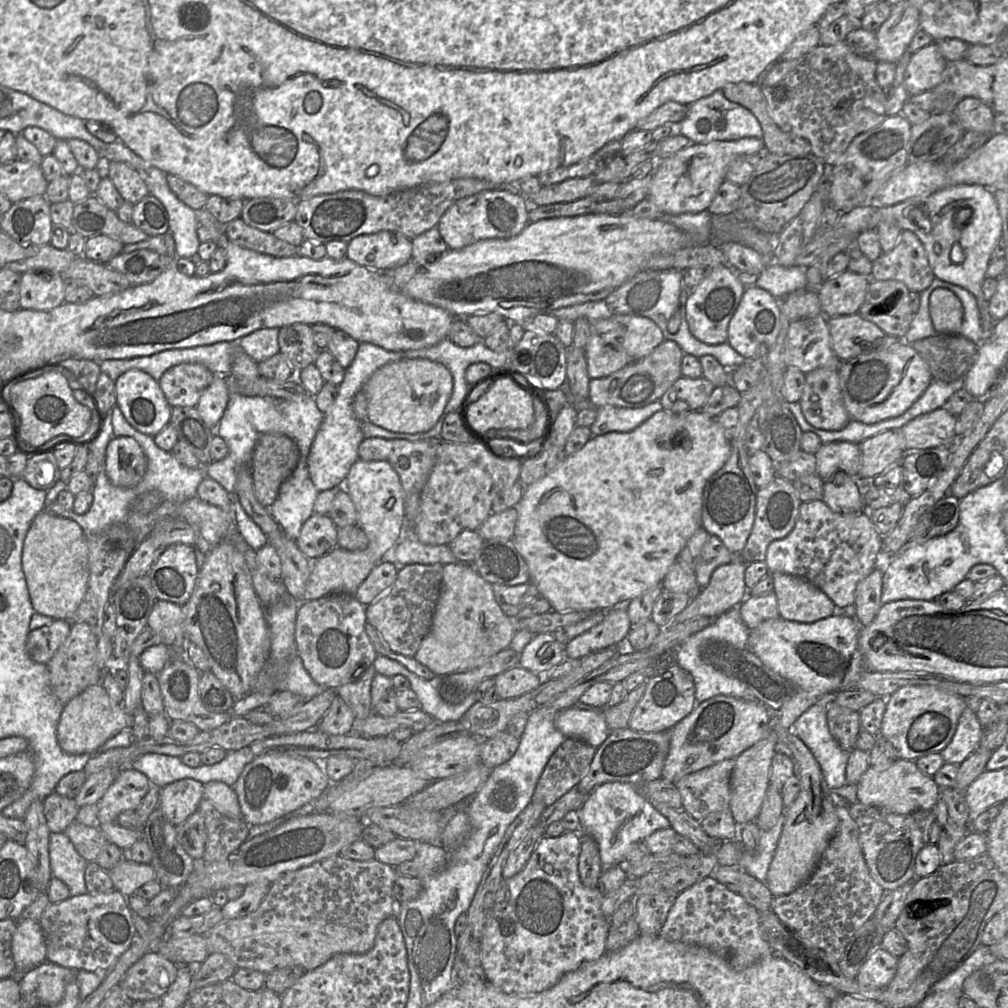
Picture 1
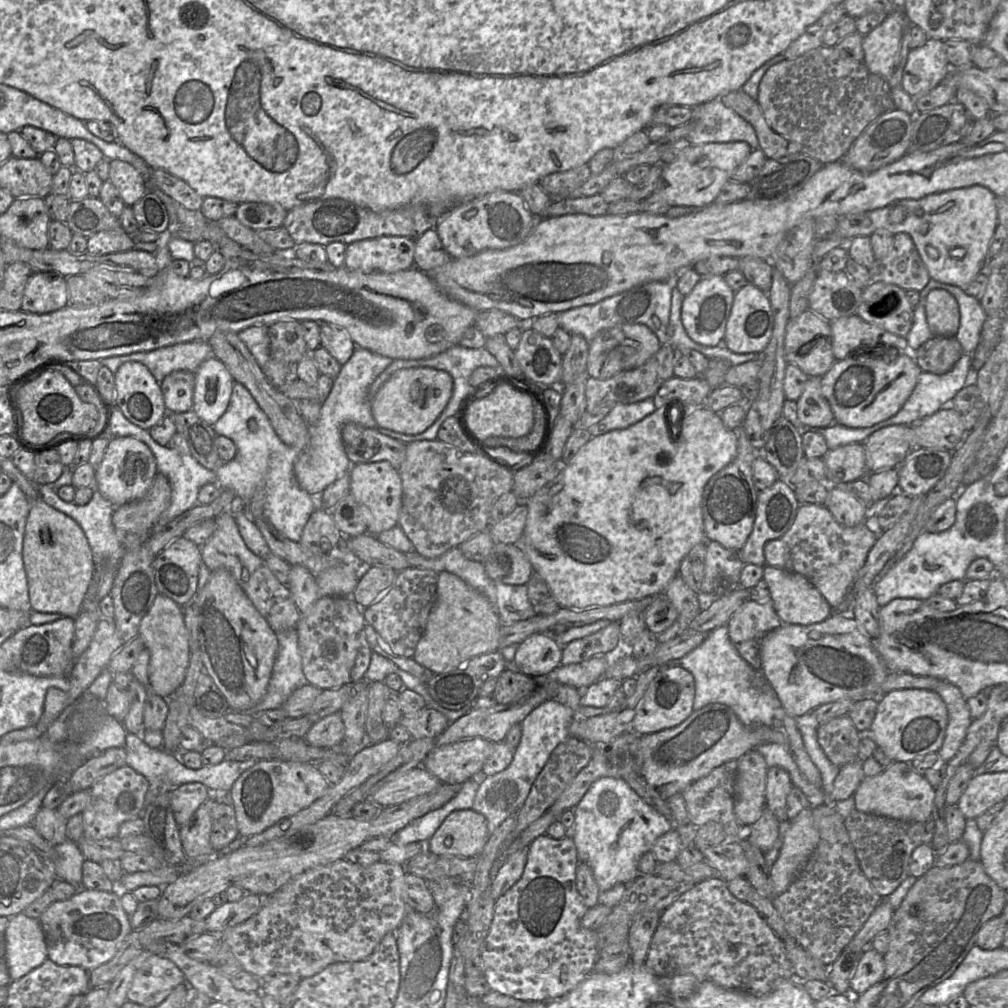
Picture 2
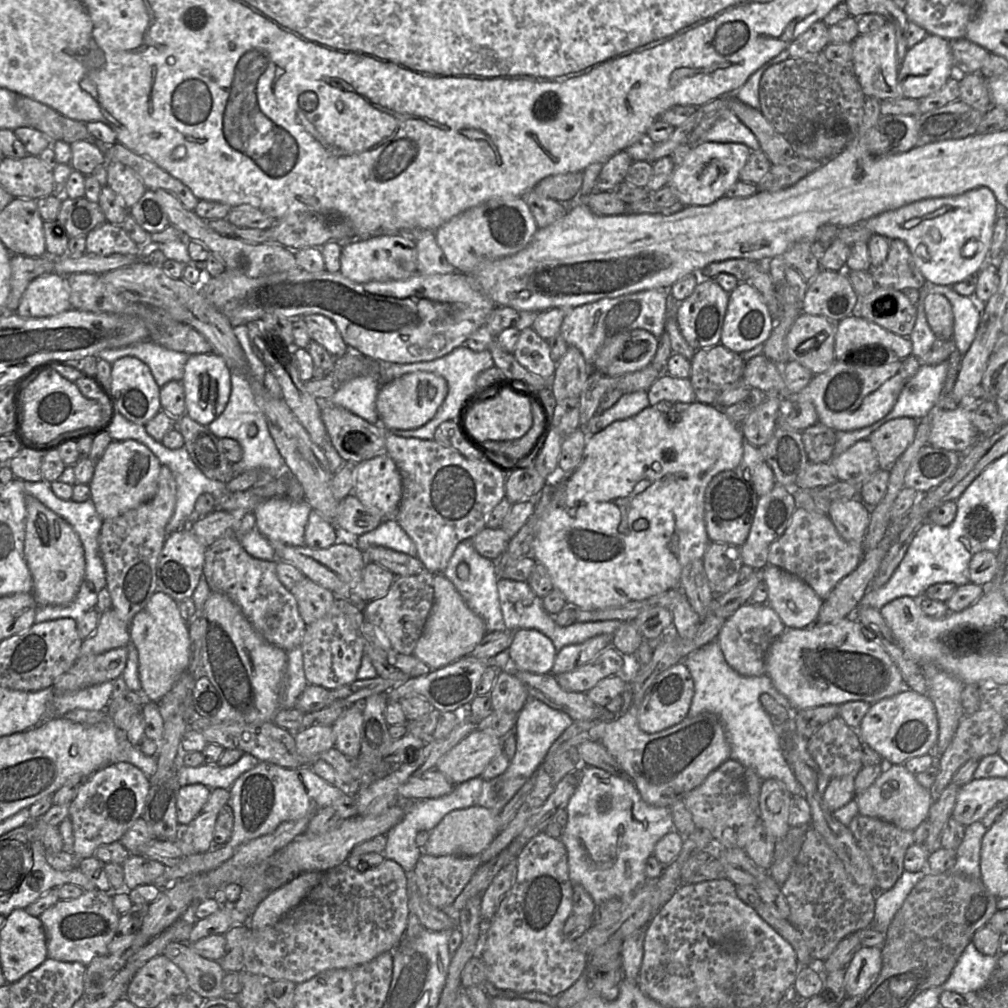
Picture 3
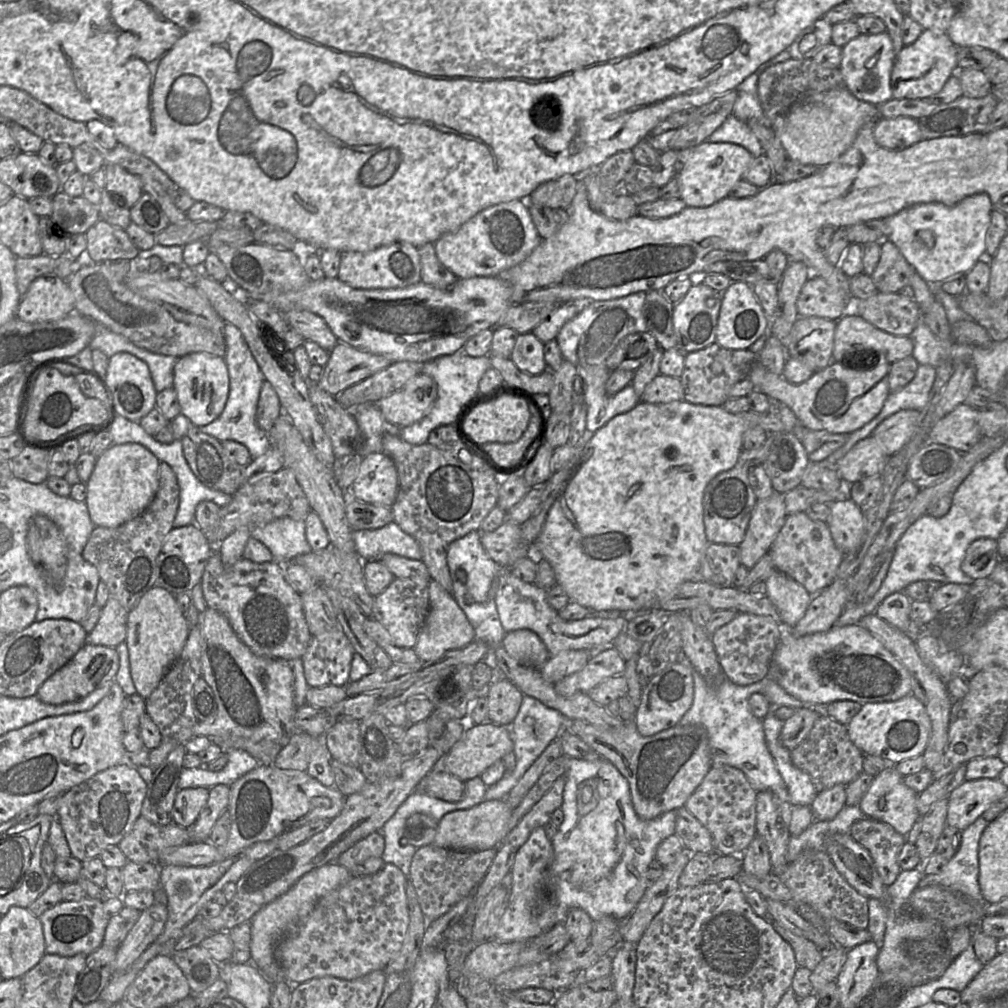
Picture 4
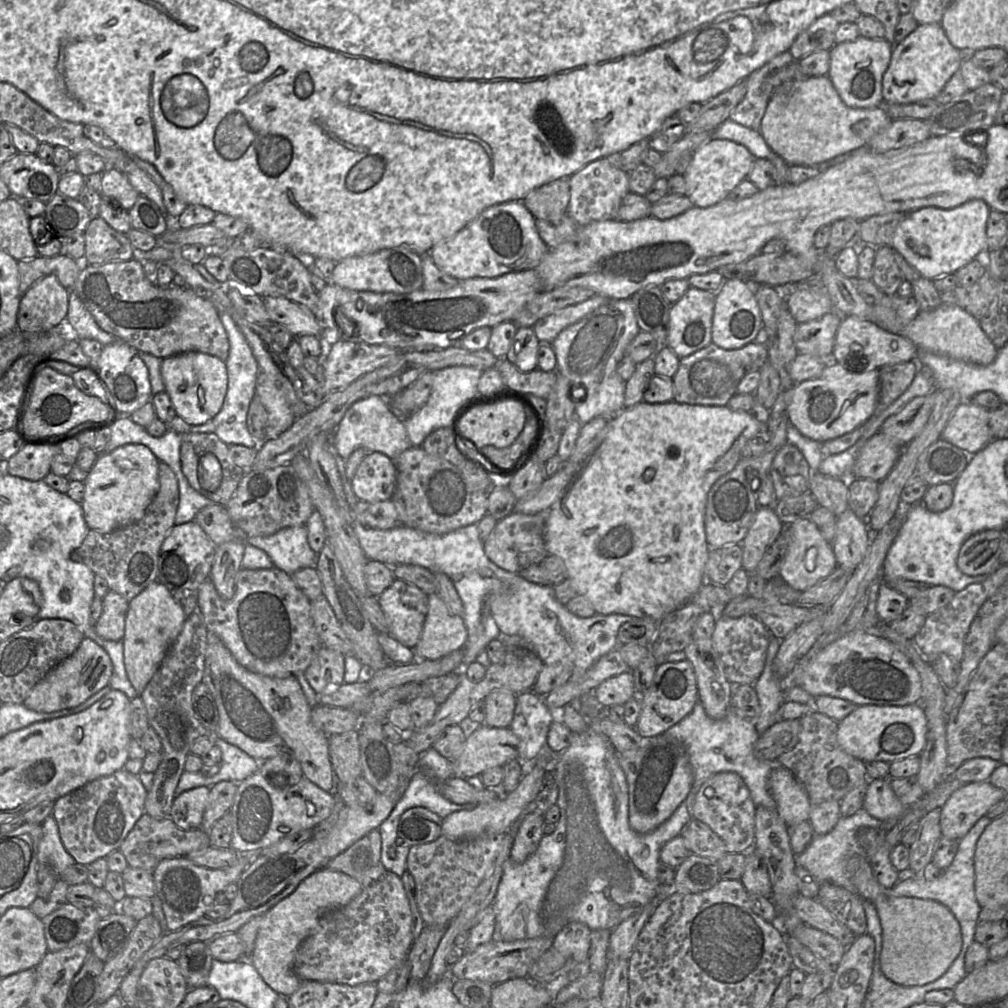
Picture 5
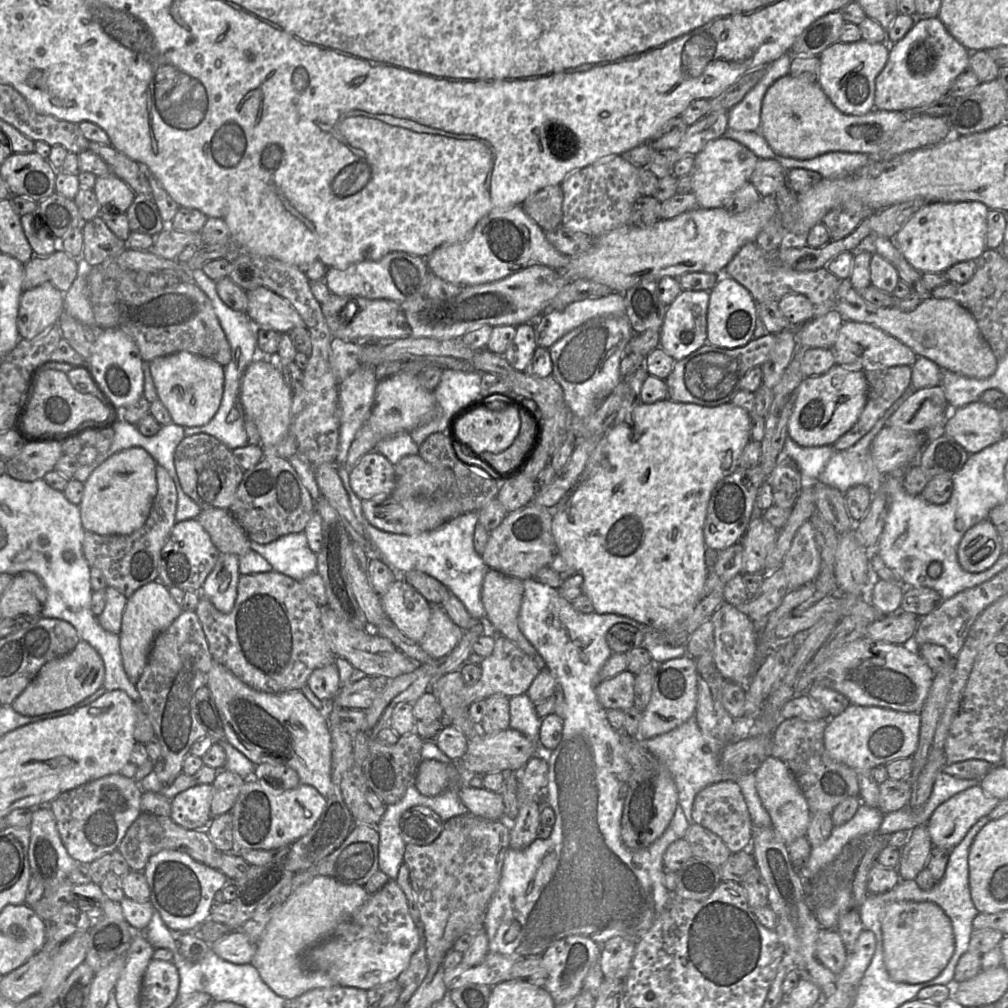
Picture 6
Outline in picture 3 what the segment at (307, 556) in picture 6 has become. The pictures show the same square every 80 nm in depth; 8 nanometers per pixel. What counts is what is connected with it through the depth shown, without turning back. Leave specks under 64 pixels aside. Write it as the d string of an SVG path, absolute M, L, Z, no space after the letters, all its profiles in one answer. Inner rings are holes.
M274 497L258 504L254 510L257 529L270 543L305 545L304 534L312 508L306 499L293 501Z

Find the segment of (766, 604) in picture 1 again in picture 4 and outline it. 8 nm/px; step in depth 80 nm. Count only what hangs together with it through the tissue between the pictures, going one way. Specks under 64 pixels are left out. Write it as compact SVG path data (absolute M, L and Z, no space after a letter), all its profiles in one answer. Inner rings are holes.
M738 613L737 616L717 629L711 641L714 645L719 663L726 677L737 685L750 685L762 680L769 671L770 661L784 633L784 627L780 621L771 616L754 615L750 613Z

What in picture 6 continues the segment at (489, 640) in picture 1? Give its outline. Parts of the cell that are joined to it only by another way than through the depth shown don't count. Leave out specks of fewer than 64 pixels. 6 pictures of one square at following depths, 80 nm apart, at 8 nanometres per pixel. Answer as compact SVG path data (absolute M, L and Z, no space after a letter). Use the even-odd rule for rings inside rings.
M432 605L428 632L420 646L433 659L440 659L457 646L463 633L464 630L451 620L442 605Z

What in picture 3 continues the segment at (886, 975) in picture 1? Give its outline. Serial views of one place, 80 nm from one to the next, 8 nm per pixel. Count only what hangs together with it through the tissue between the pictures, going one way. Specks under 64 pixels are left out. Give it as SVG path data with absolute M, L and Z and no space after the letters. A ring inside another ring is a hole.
M860 947L845 968L844 986L847 997L866 992L882 968L881 948Z

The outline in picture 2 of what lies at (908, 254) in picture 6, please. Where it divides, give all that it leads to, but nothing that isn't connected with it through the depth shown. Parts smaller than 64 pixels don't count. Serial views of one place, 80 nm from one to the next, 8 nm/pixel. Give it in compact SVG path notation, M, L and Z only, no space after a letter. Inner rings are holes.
M982 185L933 193L920 199L902 199L883 208L839 218L834 232L848 240L870 236L878 229L886 229L894 235L901 232L909 234L930 277L963 290L986 269L989 245L998 225L996 195ZM928 245L937 249L936 259L931 258Z

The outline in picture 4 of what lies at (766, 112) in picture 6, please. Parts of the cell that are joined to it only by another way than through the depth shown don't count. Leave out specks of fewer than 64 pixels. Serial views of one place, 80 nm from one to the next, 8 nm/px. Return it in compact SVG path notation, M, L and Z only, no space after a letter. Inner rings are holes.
M845 87L810 96L794 105L786 115L777 117L770 127L788 159L822 168L849 149L865 123L879 118L882 118L879 106L857 99Z

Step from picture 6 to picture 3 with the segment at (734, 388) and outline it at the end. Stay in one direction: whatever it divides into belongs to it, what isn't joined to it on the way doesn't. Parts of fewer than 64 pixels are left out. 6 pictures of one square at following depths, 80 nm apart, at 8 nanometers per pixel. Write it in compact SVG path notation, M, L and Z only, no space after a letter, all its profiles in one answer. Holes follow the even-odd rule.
M722 344L695 350L689 376L695 400L714 404L727 387L742 378L745 361Z

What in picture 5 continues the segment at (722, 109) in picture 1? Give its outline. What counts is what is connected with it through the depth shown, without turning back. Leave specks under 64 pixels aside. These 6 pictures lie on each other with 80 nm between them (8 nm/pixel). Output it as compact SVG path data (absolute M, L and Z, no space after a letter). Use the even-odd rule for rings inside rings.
M730 119L725 120L712 134L711 139L727 139L745 146L755 159L772 160L778 156L767 145L760 131L742 126Z

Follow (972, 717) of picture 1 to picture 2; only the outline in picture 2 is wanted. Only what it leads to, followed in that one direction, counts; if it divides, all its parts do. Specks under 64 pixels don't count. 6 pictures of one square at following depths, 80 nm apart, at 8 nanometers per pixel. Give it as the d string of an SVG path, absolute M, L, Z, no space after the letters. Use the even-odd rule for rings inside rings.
M941 681L935 692L944 701L948 713L945 737L941 748L937 752L940 761L947 762L958 751L966 735L967 728L972 721L972 717L967 701L957 686Z

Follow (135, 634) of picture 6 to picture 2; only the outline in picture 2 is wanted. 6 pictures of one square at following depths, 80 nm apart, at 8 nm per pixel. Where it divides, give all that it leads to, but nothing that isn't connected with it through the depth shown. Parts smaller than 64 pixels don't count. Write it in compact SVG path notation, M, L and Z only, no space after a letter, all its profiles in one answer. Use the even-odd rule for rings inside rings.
M159 593L147 614L142 618L137 637L144 641L145 648L150 652L149 685L159 696L169 698L182 684L189 665L190 650L183 607Z

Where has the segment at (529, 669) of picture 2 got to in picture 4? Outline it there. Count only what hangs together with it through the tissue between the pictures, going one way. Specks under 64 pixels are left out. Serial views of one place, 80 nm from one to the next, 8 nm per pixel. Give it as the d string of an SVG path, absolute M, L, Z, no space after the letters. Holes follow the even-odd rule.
M529 629L506 633L501 645L518 663L538 670L550 657L541 638Z

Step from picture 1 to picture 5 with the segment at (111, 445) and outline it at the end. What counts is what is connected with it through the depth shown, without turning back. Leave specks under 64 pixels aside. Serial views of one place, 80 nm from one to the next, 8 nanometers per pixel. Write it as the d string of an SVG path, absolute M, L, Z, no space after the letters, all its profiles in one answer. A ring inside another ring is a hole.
M125 444L109 453L99 454L84 480L84 497L80 503L87 526L100 533L110 533L141 520L160 488L159 462L152 451L142 444Z

